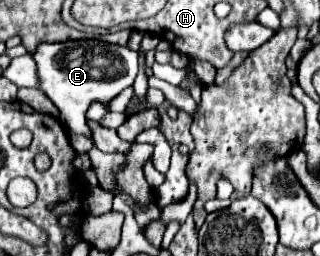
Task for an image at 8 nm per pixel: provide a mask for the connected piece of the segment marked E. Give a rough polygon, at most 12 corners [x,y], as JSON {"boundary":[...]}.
{"boundary":[[102,40],[42,42],[42,90],[68,134],[92,102],[138,76],[138,54]]}

